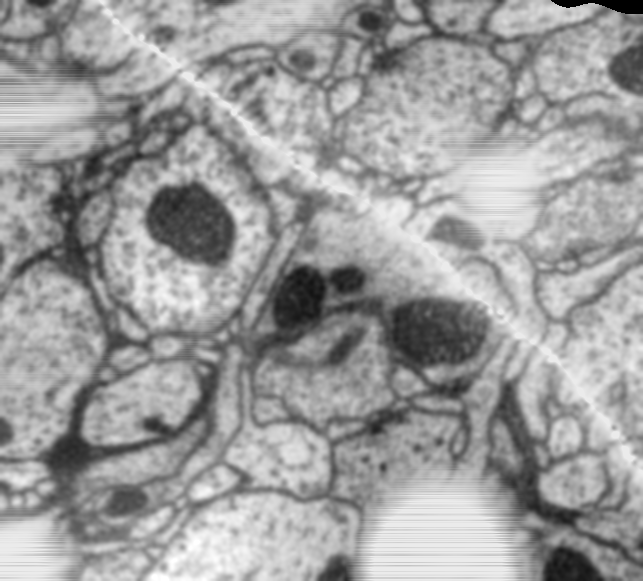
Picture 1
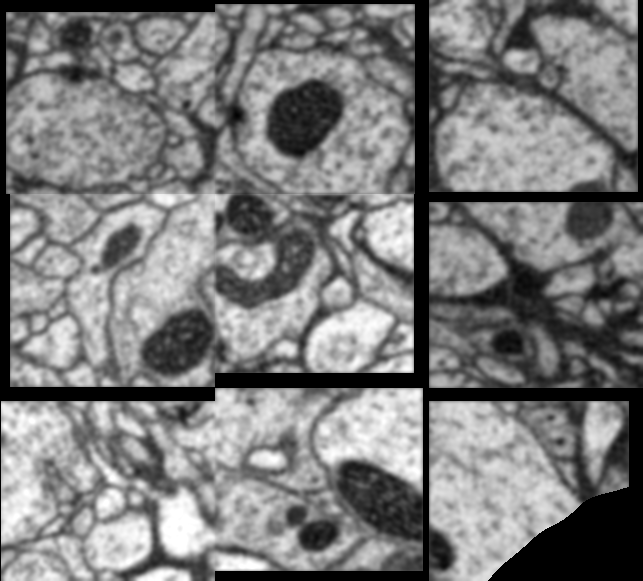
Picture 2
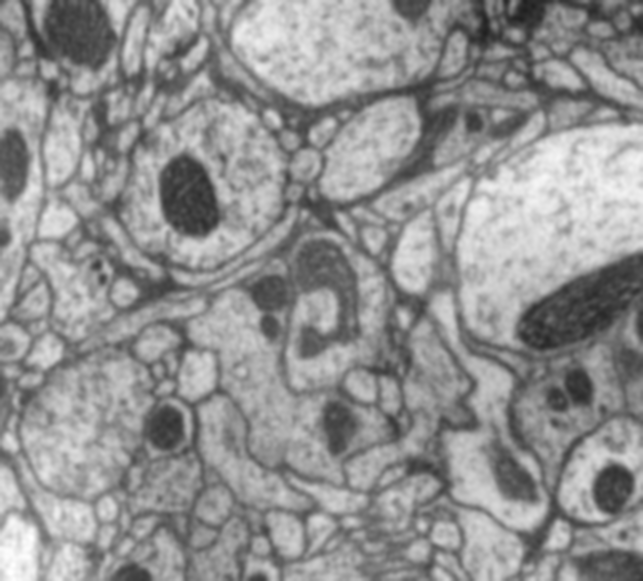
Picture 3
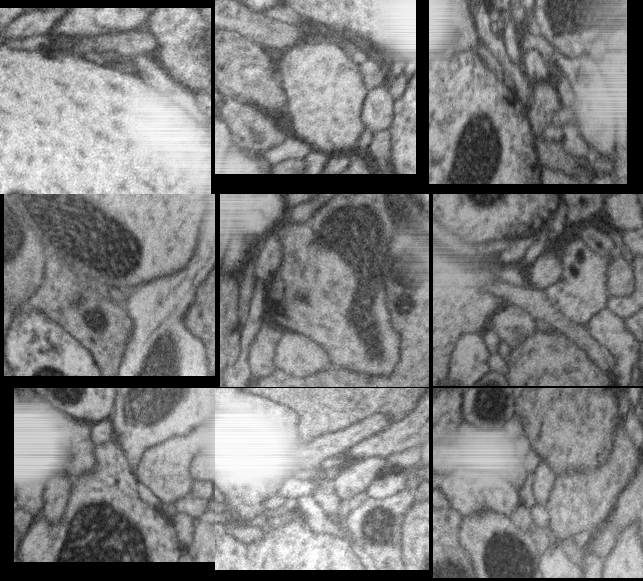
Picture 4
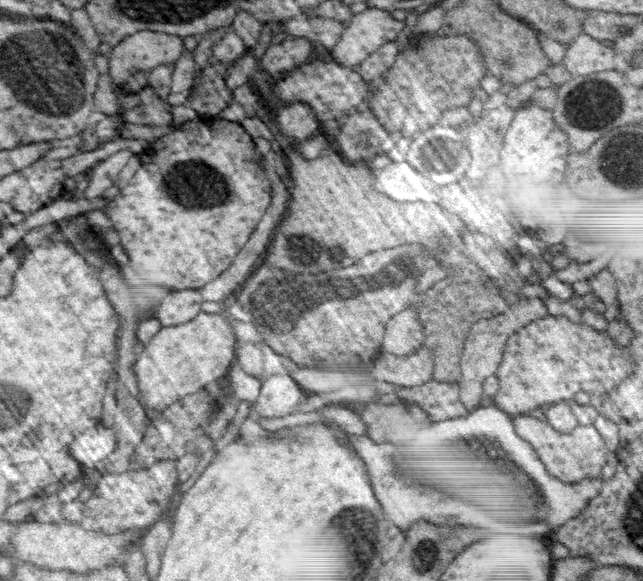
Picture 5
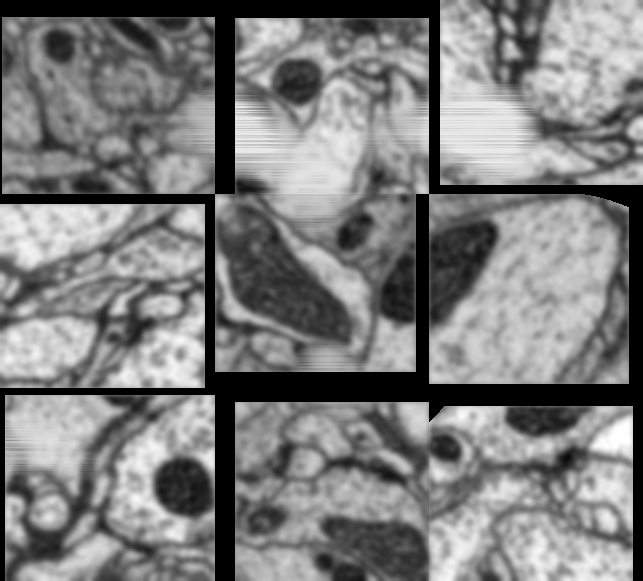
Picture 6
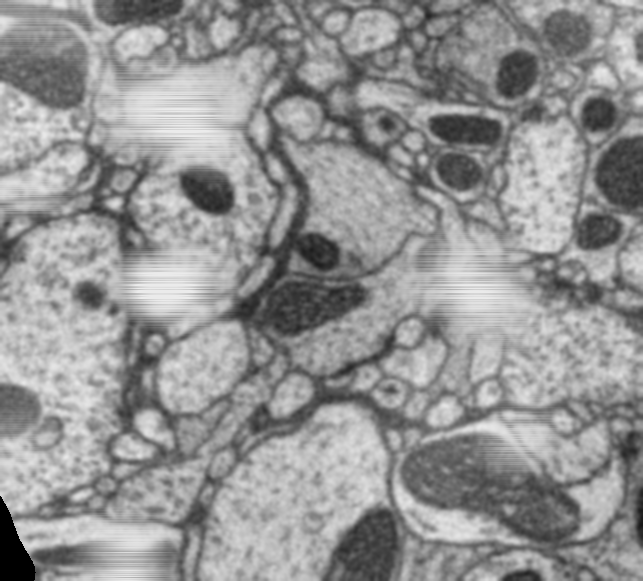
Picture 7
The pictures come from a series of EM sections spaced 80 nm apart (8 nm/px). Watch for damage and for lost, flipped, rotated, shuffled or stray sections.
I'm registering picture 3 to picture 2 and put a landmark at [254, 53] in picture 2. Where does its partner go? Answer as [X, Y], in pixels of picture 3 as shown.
[116, 217]

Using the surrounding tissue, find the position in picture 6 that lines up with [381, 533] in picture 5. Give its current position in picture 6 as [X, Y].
[386, 278]

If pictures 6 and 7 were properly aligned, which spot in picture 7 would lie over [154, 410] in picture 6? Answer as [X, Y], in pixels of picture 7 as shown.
[272, 245]

